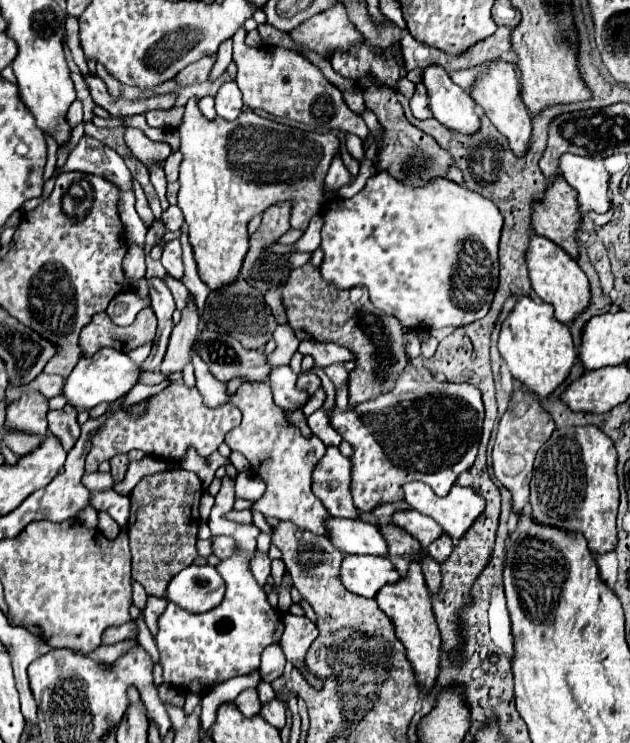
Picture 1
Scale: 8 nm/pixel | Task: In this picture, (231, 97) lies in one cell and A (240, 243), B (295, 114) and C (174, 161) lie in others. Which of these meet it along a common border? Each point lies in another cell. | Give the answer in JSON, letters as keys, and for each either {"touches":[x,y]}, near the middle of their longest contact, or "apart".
{"A":{"touches":[230,120]},"B":{"touches":[241,92]},"C":"apart"}

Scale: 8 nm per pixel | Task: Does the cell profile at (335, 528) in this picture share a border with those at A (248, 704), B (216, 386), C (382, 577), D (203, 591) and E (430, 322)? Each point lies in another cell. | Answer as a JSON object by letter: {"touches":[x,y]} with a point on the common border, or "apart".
{"A":"apart","B":{"touches":[326,526]},"C":{"touches":[367,554]},"D":"apart","E":"apart"}

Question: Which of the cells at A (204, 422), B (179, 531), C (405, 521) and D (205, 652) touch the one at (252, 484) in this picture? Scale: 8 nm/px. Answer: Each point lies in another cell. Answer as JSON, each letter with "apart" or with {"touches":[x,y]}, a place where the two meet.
{"A":"apart","B":"apart","C":"apart","D":{"touches":[234,488]}}

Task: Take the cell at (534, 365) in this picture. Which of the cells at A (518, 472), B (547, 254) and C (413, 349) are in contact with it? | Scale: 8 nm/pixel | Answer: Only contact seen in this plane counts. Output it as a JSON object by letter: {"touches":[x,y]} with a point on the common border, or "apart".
{"A":{"touches":[533,394]},"B":{"touches":[553,313]},"C":"apart"}

